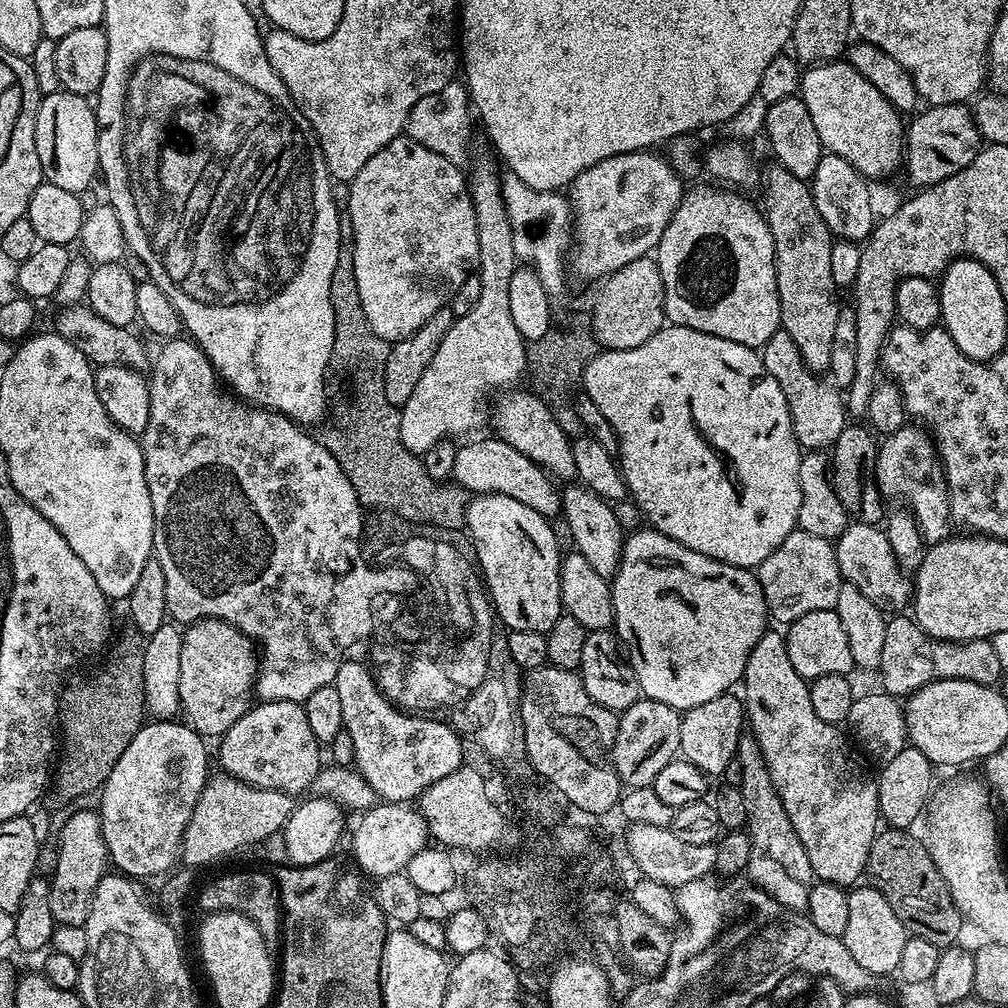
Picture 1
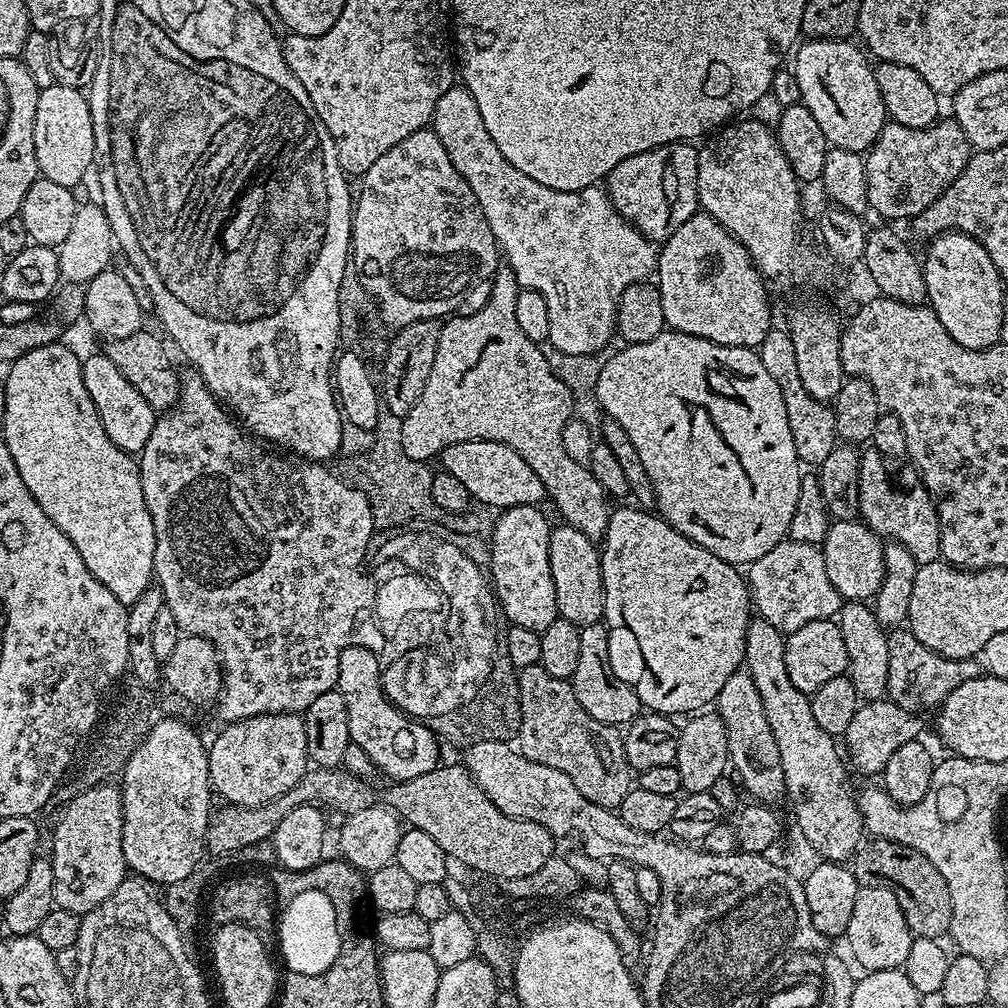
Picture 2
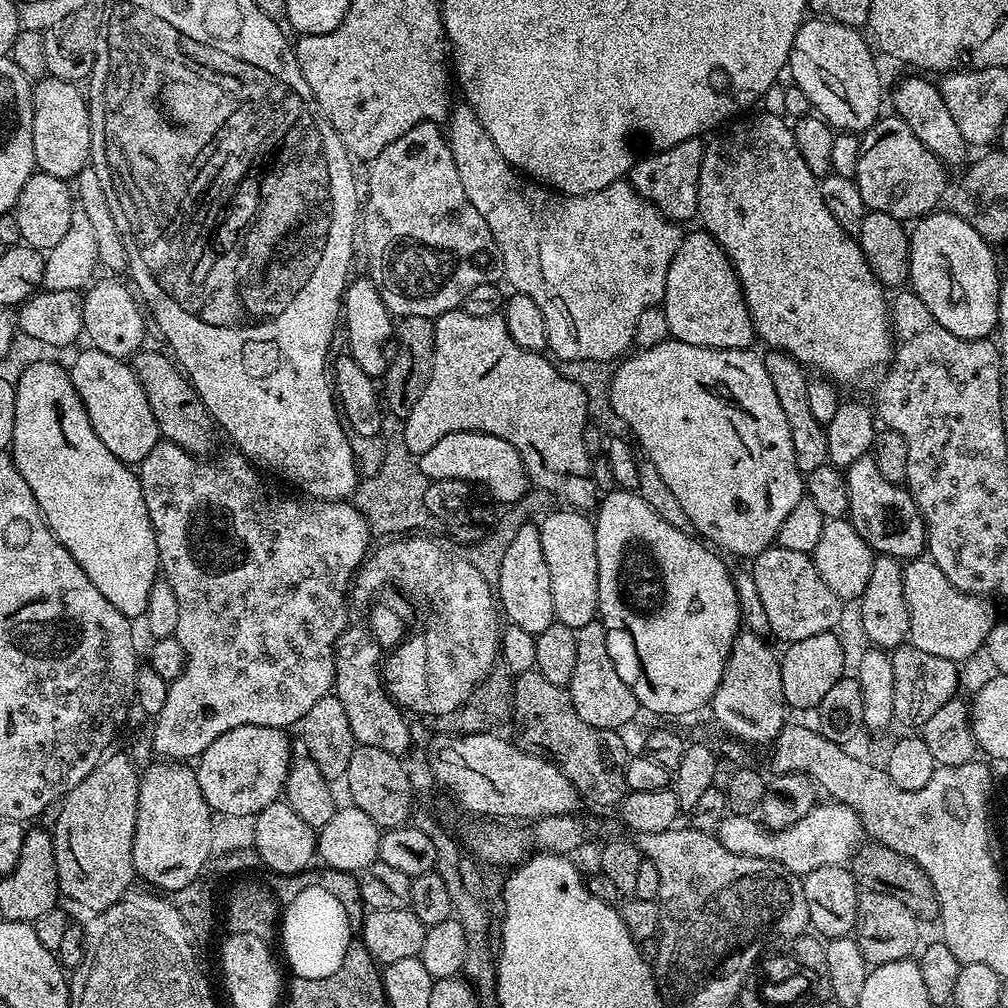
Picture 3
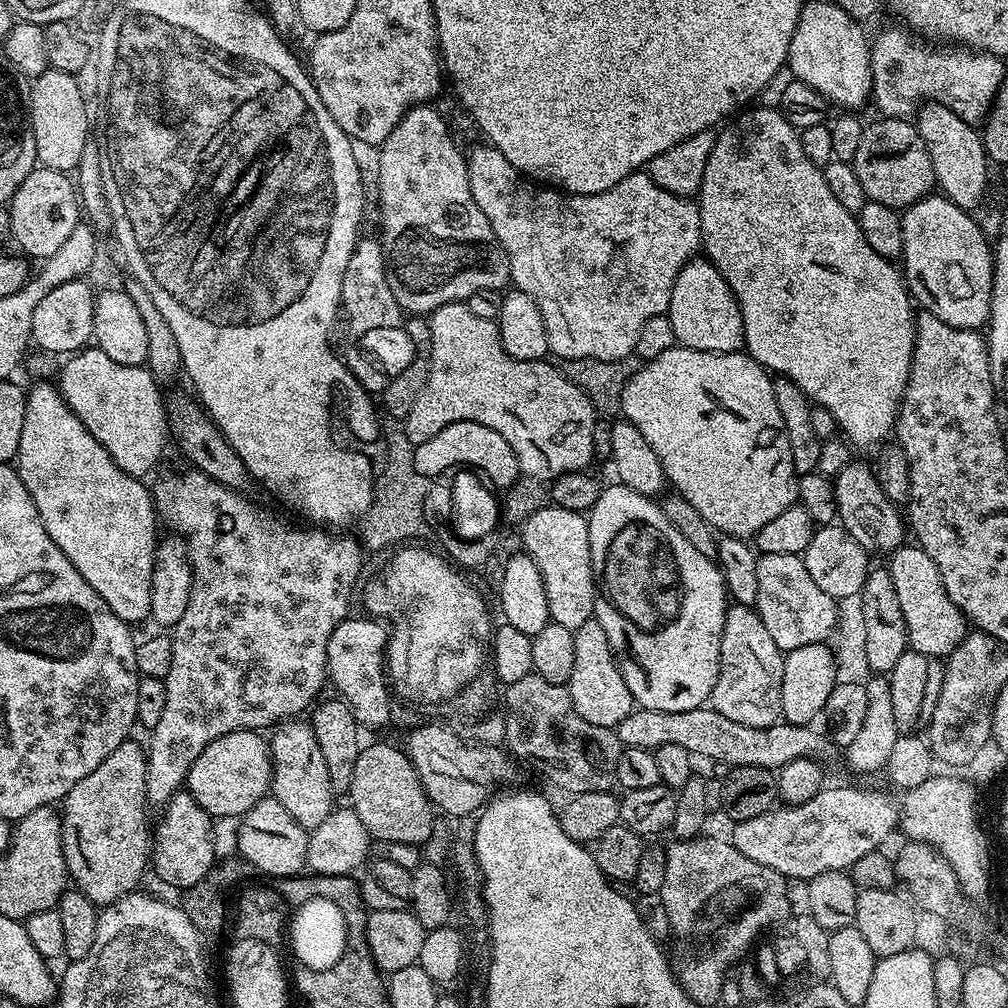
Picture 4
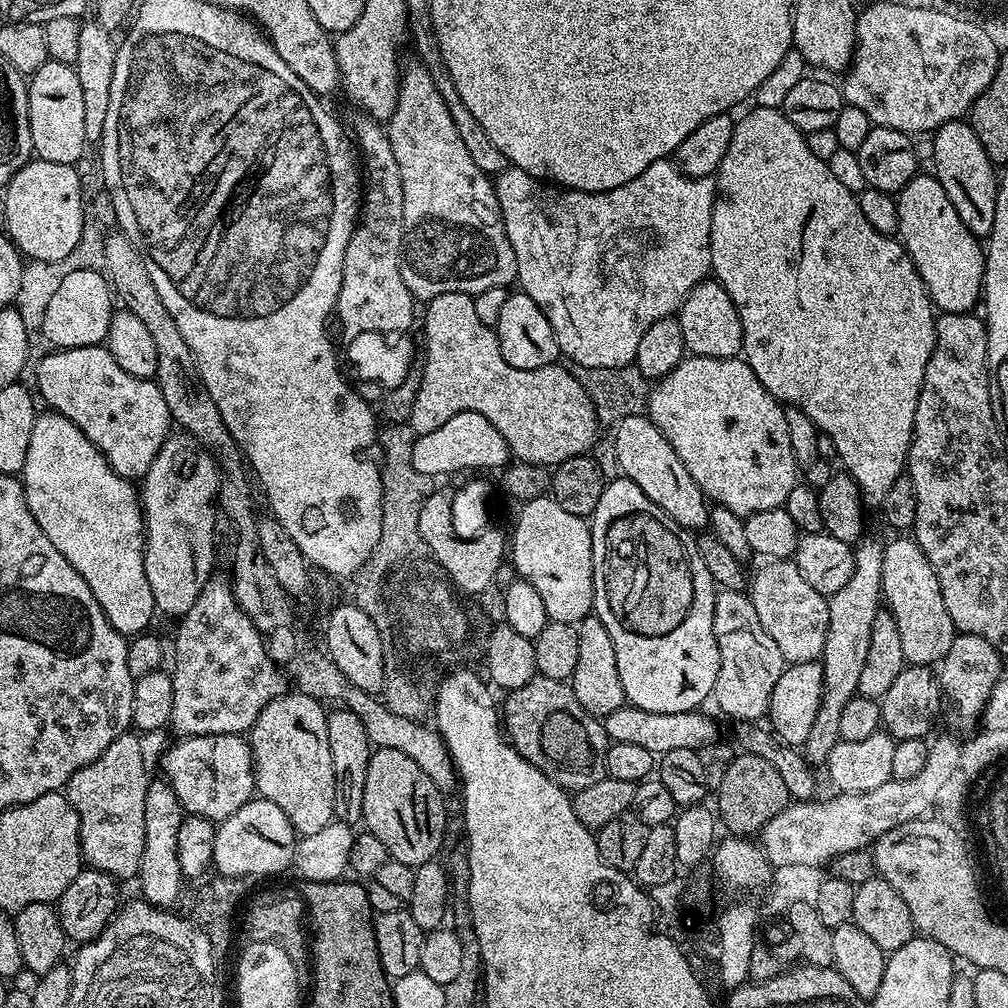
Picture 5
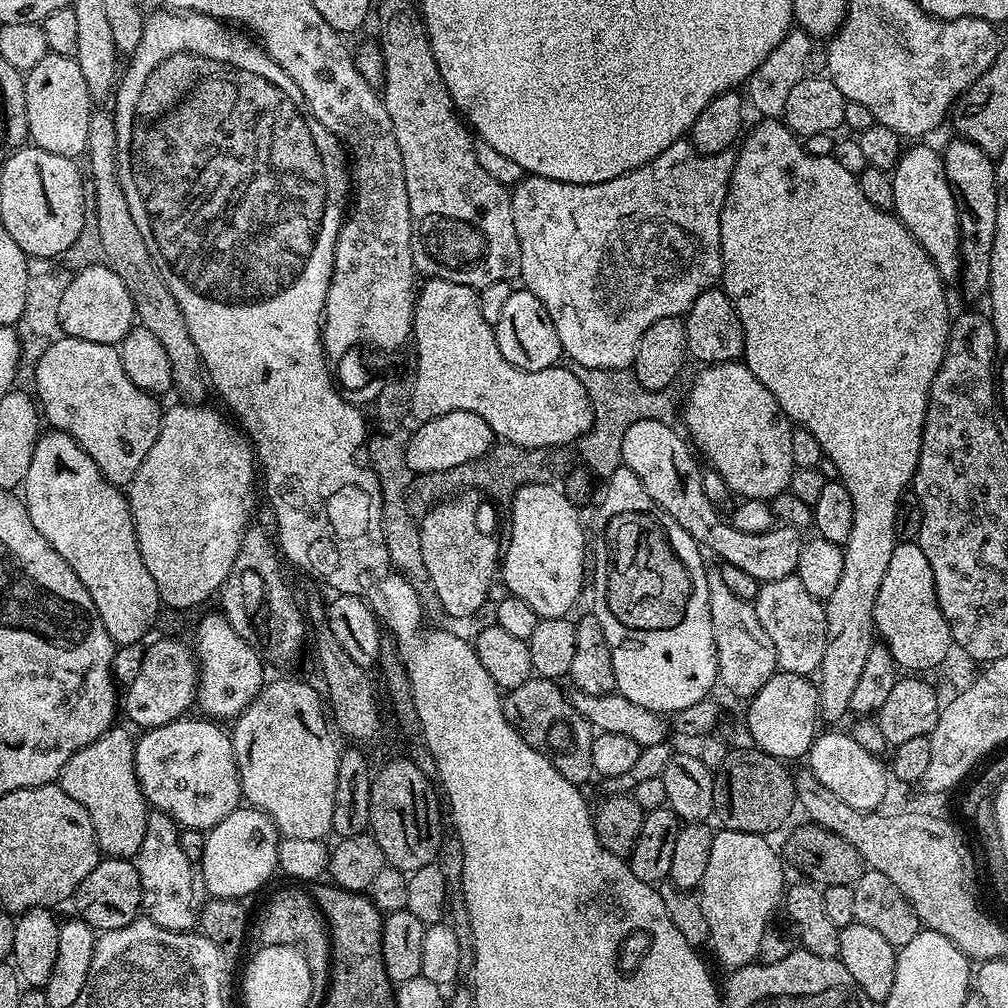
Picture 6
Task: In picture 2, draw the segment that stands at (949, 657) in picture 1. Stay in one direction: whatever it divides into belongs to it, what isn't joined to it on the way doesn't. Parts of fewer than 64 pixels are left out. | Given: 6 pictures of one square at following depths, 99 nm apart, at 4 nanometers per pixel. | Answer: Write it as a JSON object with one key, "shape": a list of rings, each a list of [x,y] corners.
{"shape":[[[901,626],[888,632],[890,646],[890,674],[888,675],[887,699],[897,703],[903,710],[924,714],[927,708],[939,709],[946,697],[962,682],[970,682],[981,675],[982,664],[979,659],[955,660],[946,658],[918,642],[907,627]]]}

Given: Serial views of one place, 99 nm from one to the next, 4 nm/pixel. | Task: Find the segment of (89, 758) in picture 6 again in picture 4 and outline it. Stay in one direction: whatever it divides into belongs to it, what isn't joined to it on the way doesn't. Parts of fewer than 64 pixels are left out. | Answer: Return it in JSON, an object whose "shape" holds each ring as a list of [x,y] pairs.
{"shape":[[[135,738],[123,740],[98,766],[90,770],[82,782],[74,786],[62,801],[60,829],[62,830],[62,850],[66,858],[68,875],[81,896],[87,896],[93,904],[103,906],[112,904],[118,898],[127,896],[129,892],[141,887],[140,879],[144,876],[144,868],[150,864],[150,820],[144,817],[144,808],[149,807],[146,794],[146,770],[148,757],[145,745],[139,744]]]}

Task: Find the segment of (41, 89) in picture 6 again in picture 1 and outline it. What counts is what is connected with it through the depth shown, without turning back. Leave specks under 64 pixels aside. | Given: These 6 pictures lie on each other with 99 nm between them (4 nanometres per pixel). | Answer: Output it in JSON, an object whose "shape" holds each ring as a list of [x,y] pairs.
{"shape":[[[63,90],[47,93],[38,106],[34,142],[47,183],[77,194],[84,194],[95,180],[97,183],[100,159],[96,109],[85,97]]]}

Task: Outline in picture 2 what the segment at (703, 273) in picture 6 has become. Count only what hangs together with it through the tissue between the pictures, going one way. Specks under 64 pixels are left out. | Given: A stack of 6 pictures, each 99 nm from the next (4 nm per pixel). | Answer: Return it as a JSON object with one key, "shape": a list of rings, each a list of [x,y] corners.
{"shape":[[[453,86],[450,90],[446,90],[446,94],[442,94],[442,98],[438,98],[430,127],[433,132],[438,134],[438,142],[442,142],[442,146],[446,146],[446,154],[450,154],[450,162],[454,162],[454,170],[458,170],[458,174],[462,174],[462,178],[466,178],[470,190],[474,190],[474,198],[478,198],[478,206],[482,206],[482,214],[486,214],[486,222],[490,222],[490,230],[494,234],[499,251],[502,253],[503,259],[514,270],[514,278],[520,283],[520,287],[534,290],[538,294],[542,294],[542,298],[546,298],[546,310],[550,310],[550,334],[547,343],[566,354],[593,355],[595,352],[609,347],[608,339],[616,332],[616,308],[620,305],[622,294],[630,285],[643,284],[655,273],[658,263],[657,245],[648,237],[643,236],[629,220],[620,217],[603,187],[593,186],[584,188],[580,192],[550,190],[550,186],[542,186],[542,182],[534,182],[534,178],[526,178],[526,174],[522,174],[522,170],[514,170],[514,166],[510,166],[510,162],[506,162],[506,158],[502,158],[502,150],[498,150],[494,138],[490,138],[490,130],[486,130],[486,122],[482,122],[482,113],[478,111],[478,106],[474,103],[474,94],[470,94],[468,88]]]}

